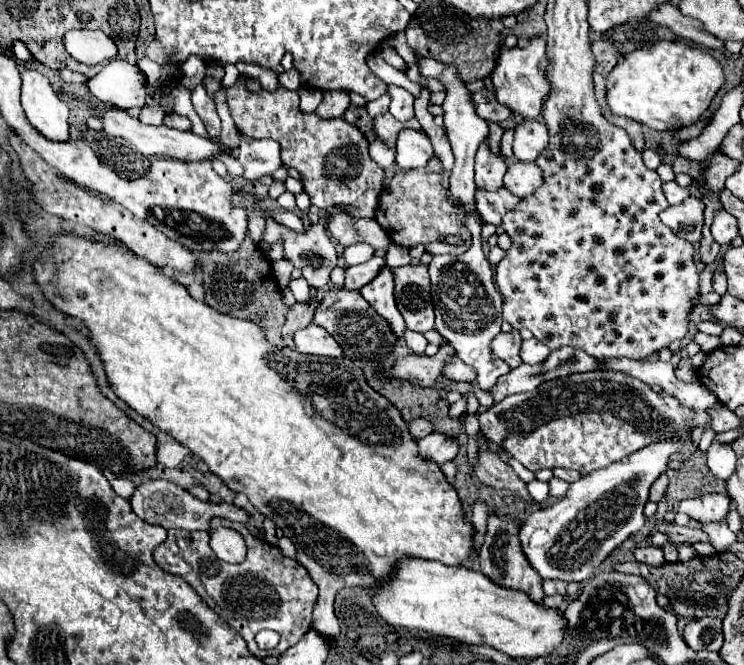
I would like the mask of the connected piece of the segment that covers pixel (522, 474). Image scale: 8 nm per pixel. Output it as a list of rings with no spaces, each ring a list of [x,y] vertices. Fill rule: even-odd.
[[[509,458],[509,466],[513,466],[513,470],[515,470],[515,474],[527,484],[527,482],[531,482],[531,480],[535,480],[535,474],[531,472],[531,470],[527,470],[521,462],[517,462],[517,460],[513,460],[513,458]]]

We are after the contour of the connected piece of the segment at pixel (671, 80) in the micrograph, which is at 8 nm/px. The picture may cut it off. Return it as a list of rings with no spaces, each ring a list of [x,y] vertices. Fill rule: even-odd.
[[[655,42],[623,58],[607,76],[607,104],[613,114],[627,116],[653,130],[677,130],[697,122],[709,108],[713,96],[725,84],[721,64],[705,50],[685,46],[683,42]]]

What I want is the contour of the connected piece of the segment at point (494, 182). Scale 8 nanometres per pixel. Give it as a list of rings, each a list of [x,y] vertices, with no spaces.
[[[485,138],[485,142],[481,142],[481,146],[477,148],[477,156],[475,156],[475,184],[485,190],[495,190],[503,186],[505,170],[507,166],[503,158],[489,150],[487,138]]]

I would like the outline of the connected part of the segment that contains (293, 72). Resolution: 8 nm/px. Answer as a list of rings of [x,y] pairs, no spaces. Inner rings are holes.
[[[291,68],[291,70],[285,70],[283,74],[279,74],[279,84],[289,88],[289,90],[297,90],[301,86],[301,74],[297,68]]]

